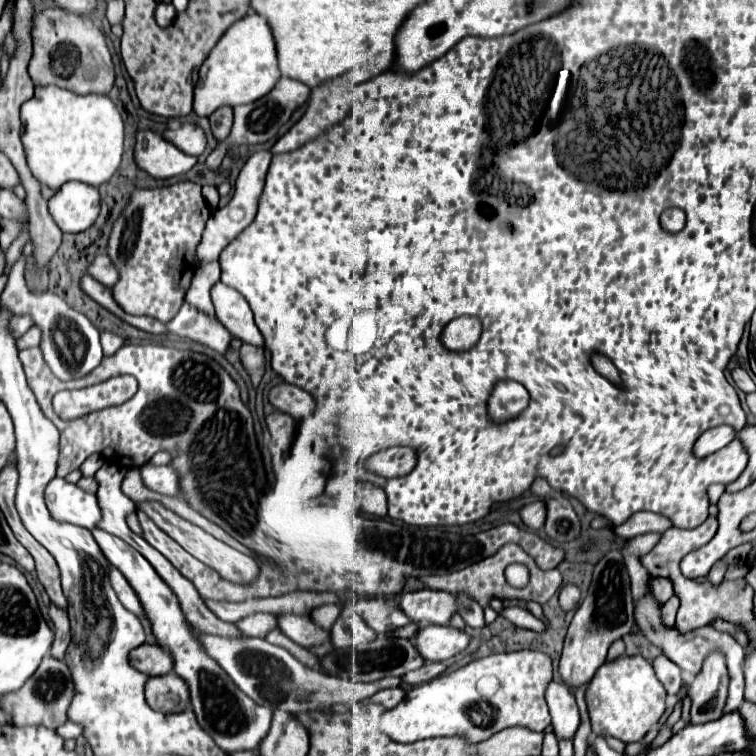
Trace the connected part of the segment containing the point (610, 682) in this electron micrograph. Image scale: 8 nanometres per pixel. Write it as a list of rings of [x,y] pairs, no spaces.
[[[619,656],[611,662],[605,662],[585,690],[593,734],[615,736],[627,744],[637,742],[665,712],[665,698],[667,692],[663,692],[651,662],[647,662],[643,656]]]

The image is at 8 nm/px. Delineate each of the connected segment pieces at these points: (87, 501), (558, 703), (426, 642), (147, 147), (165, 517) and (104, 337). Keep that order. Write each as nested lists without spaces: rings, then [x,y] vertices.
[[[53,478],[45,490],[45,504],[51,516],[59,522],[69,522],[83,528],[99,524],[101,508],[93,492],[85,492],[63,478]]]
[[[551,680],[547,686],[547,704],[557,740],[571,740],[579,726],[579,708],[575,696],[563,688],[563,684]]]
[[[423,626],[413,642],[425,660],[443,662],[469,646],[469,634],[453,626]]]
[[[141,130],[137,132],[135,162],[153,178],[171,178],[189,172],[197,164],[197,158],[181,152],[157,132]]]
[[[145,500],[145,502],[137,502],[135,506],[137,506],[137,512],[145,512],[145,514],[157,524],[157,528],[161,528],[167,536],[175,538],[175,542],[177,542],[183,550],[187,550],[191,556],[195,556],[195,558],[201,560],[203,564],[207,564],[207,566],[211,566],[213,570],[217,570],[225,580],[235,582],[235,584],[251,584],[251,582],[255,582],[255,576],[259,574],[259,564],[257,564],[253,558],[249,558],[249,556],[245,556],[245,554],[233,550],[231,546],[227,546],[227,544],[223,544],[221,540],[213,538],[211,534],[207,534],[205,530],[197,528],[195,524],[191,524],[191,522],[179,518],[175,512],[167,510],[161,502]]]
[[[101,332],[101,346],[103,346],[103,354],[109,356],[123,346],[123,336],[113,332]]]

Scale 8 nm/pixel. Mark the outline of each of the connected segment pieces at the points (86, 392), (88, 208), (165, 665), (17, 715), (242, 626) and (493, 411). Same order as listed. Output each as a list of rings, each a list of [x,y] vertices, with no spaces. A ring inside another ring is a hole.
[[[115,376],[101,384],[83,390],[61,390],[53,398],[53,410],[69,420],[85,416],[93,410],[123,404],[137,392],[137,380],[133,376]]]
[[[67,182],[49,200],[49,212],[63,232],[83,232],[95,224],[99,204],[101,196],[95,186]]]
[[[141,644],[129,654],[129,658],[131,658],[131,666],[147,676],[163,676],[173,670],[171,654],[157,644],[153,646]]]
[[[45,656],[35,676],[27,680],[27,684],[11,694],[1,696],[1,708],[13,716],[15,726],[29,726],[29,724],[43,724],[51,730],[57,730],[67,720],[67,708],[75,696],[75,686],[71,680],[71,670],[65,662]]]
[[[257,612],[257,614],[251,614],[251,616],[243,618],[243,620],[239,620],[235,626],[237,626],[243,634],[247,634],[247,636],[265,638],[267,632],[271,630],[271,626],[273,626],[273,628],[277,626],[277,616]]]
[[[497,382],[489,398],[489,418],[495,424],[517,418],[529,406],[529,392],[519,382]]]

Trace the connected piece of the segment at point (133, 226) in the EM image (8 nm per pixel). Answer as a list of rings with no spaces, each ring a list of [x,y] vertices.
[[[177,182],[165,188],[137,190],[115,222],[107,254],[121,278],[111,288],[117,304],[129,314],[151,316],[159,322],[173,320],[195,274],[195,246],[211,210],[195,182]]]

